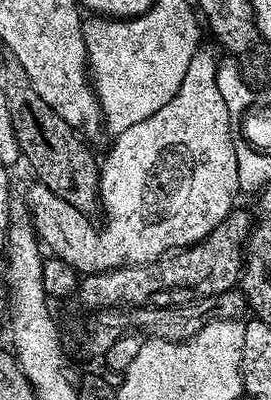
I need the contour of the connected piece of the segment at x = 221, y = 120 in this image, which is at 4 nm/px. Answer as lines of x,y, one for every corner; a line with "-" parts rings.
199,50
188,65
188,73
184,73
184,81
180,81
180,89
176,89
176,97
172,97
164,109
156,109
152,117
144,117
144,121
136,121
136,125
113,136
114,144
106,160
103,158
100,163
98,198
101,214
106,214
106,224
99,231
90,224
91,216
87,212
68,205
68,201
60,201
60,197
56,197
56,193
49,191
44,184
31,182
24,203
32,216
39,240
47,248
50,246
55,256
78,273
97,273
151,263
169,251
181,251
206,239
208,233
212,233
212,229
216,229
216,225
223,223
235,210
234,198
240,195
236,149
228,108
217,89
218,65
219,60
212,52

